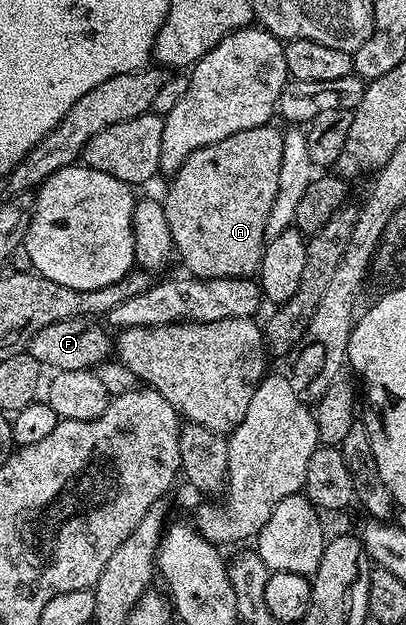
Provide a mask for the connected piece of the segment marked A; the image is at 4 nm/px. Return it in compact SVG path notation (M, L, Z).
M264 124L263 126L255 126L251 130L239 130L239 134L231 134L231 138L223 138L211 146L203 146L192 152L187 158L187 162L183 162L183 166L179 166L179 170L172 173L170 180L173 181L170 182L165 196L163 195L163 203L167 214L167 226L171 226L173 247L179 260L181 256L182 262L185 263L184 271L188 275L198 280L218 280L219 278L244 280L258 275L261 266L261 254L265 251L267 243L265 239L267 214L271 214L271 202L275 202L275 190L279 190L279 162L283 162L283 132L280 127L278 129L273 127Z

